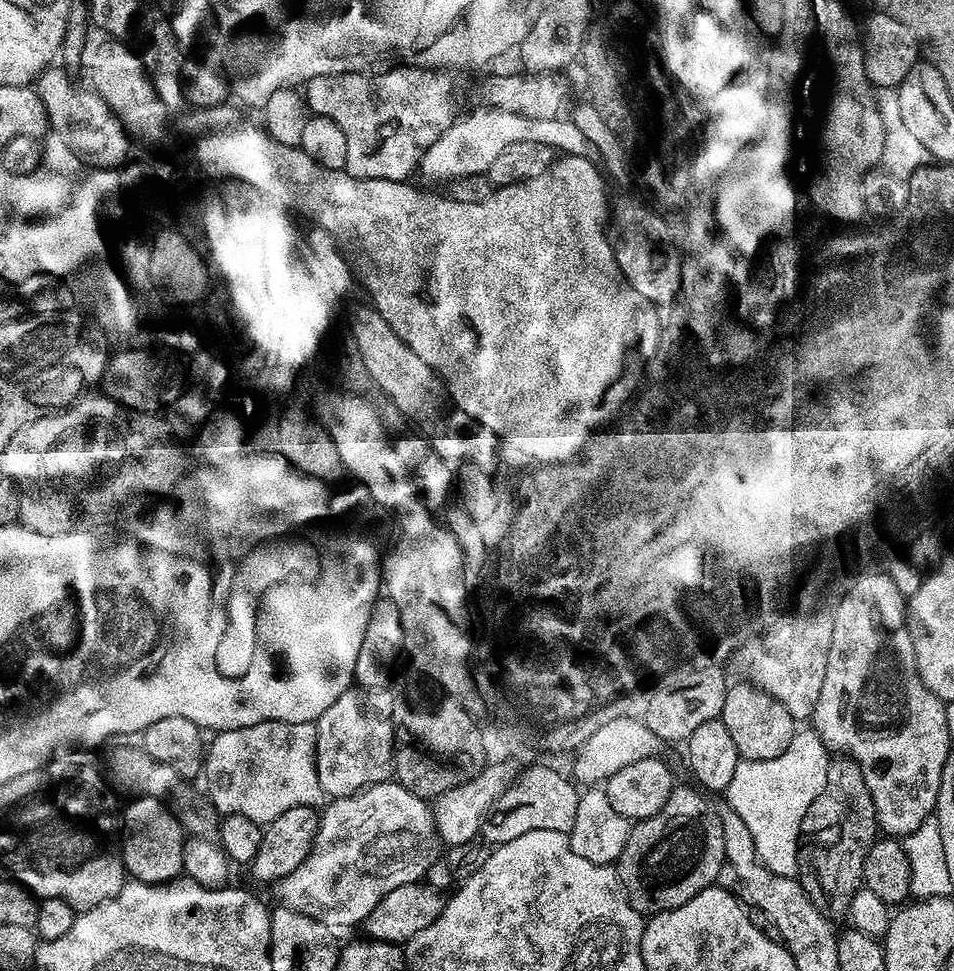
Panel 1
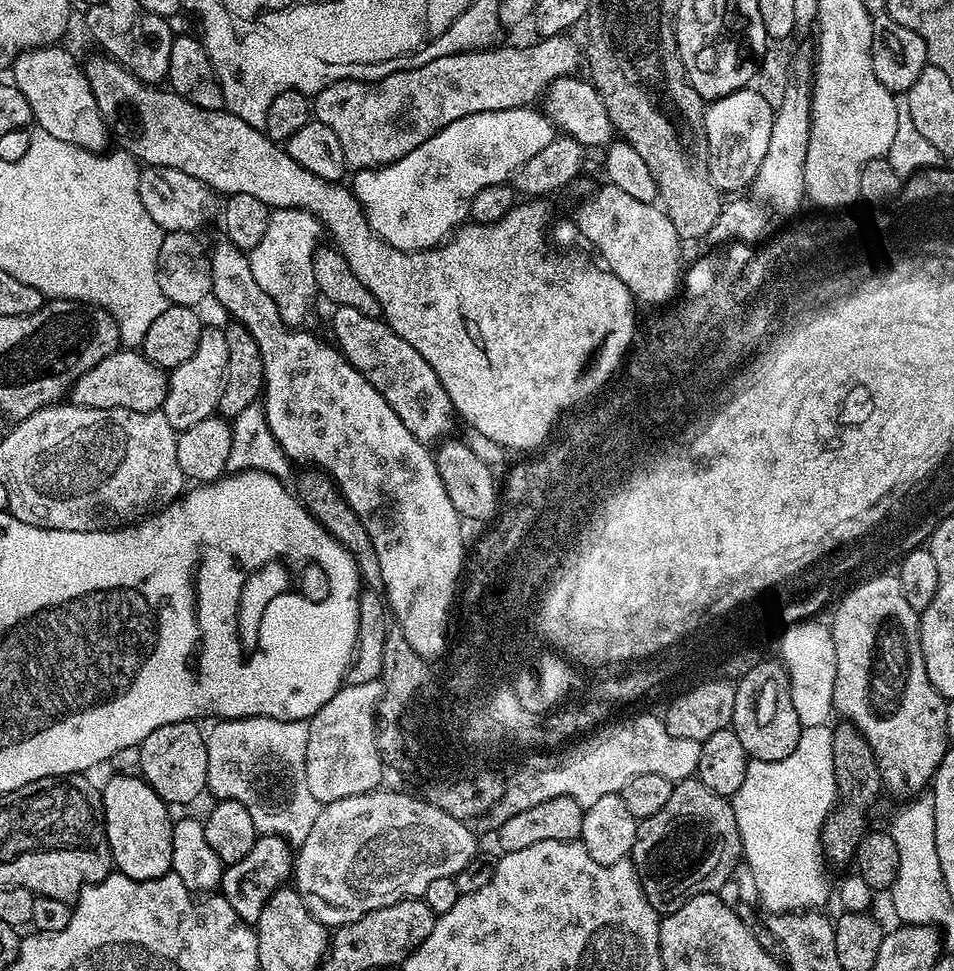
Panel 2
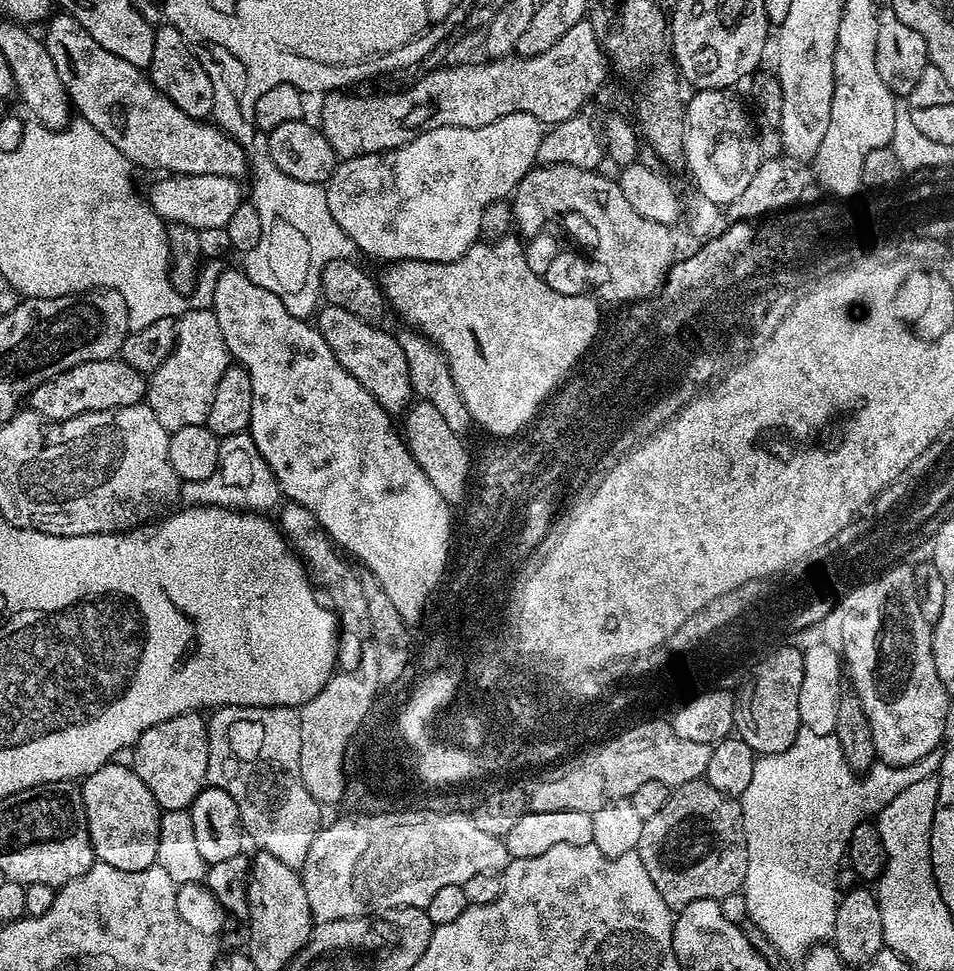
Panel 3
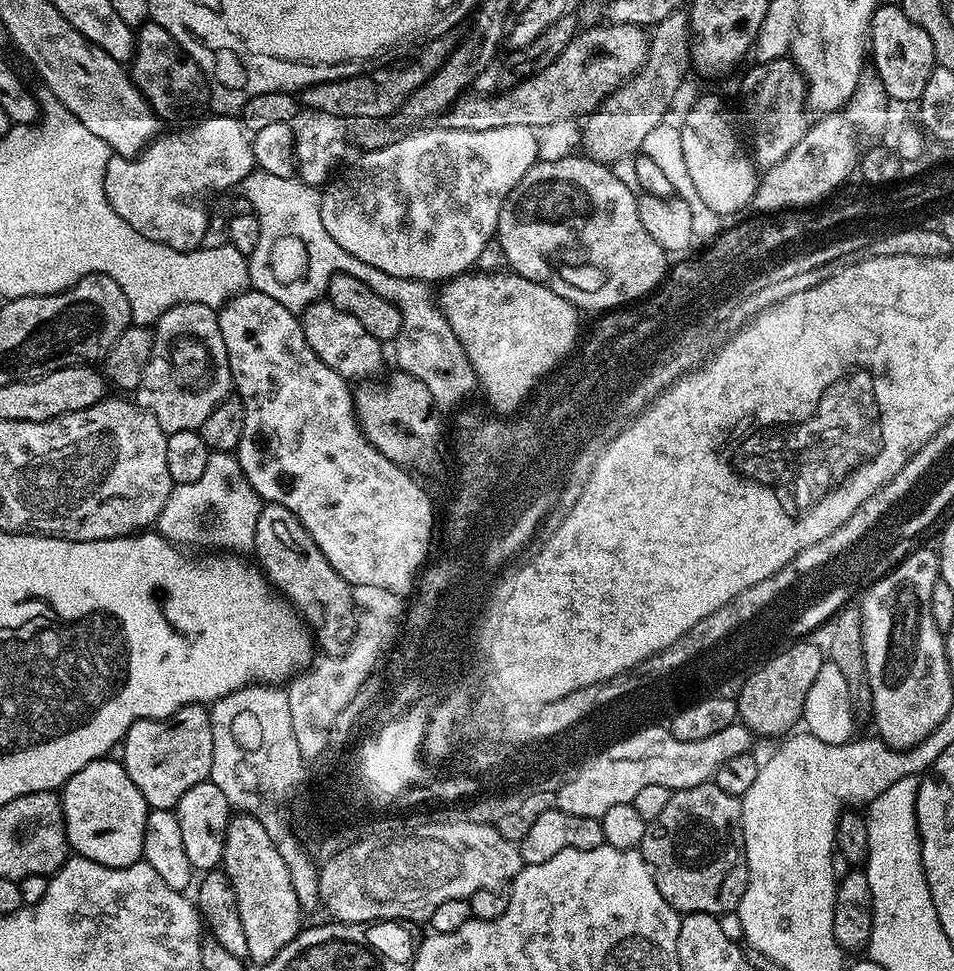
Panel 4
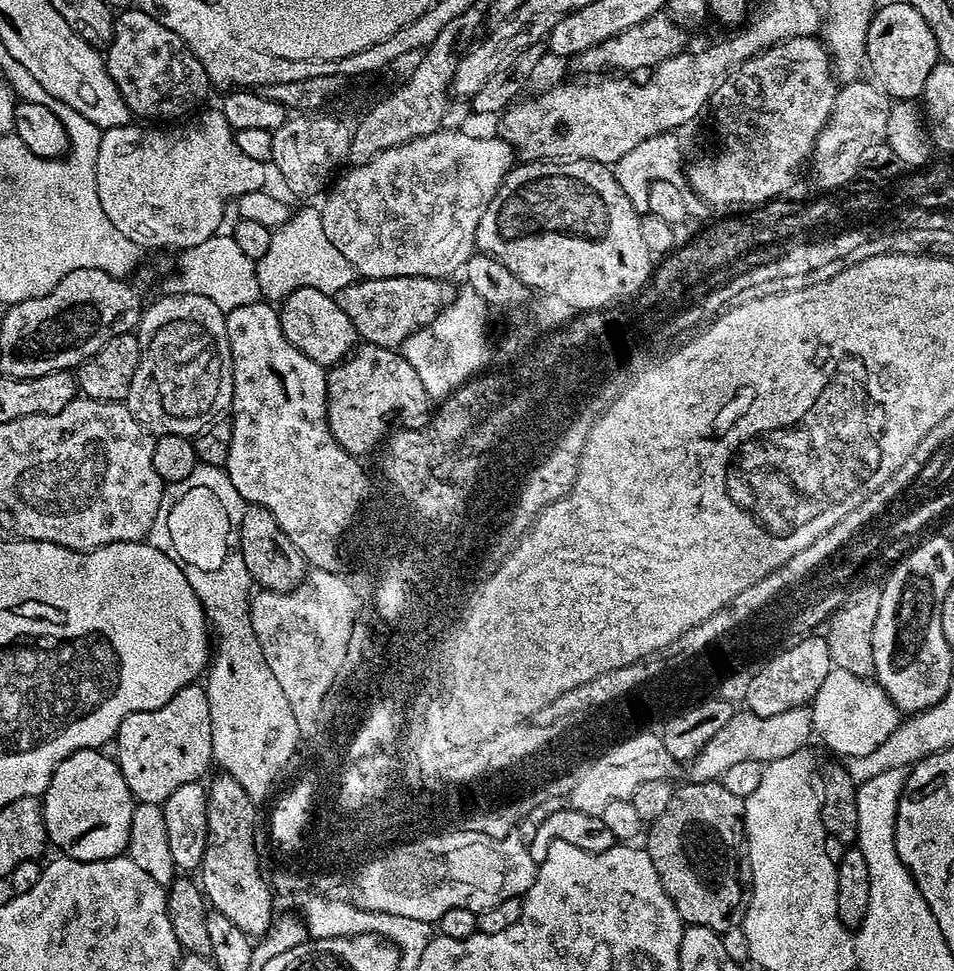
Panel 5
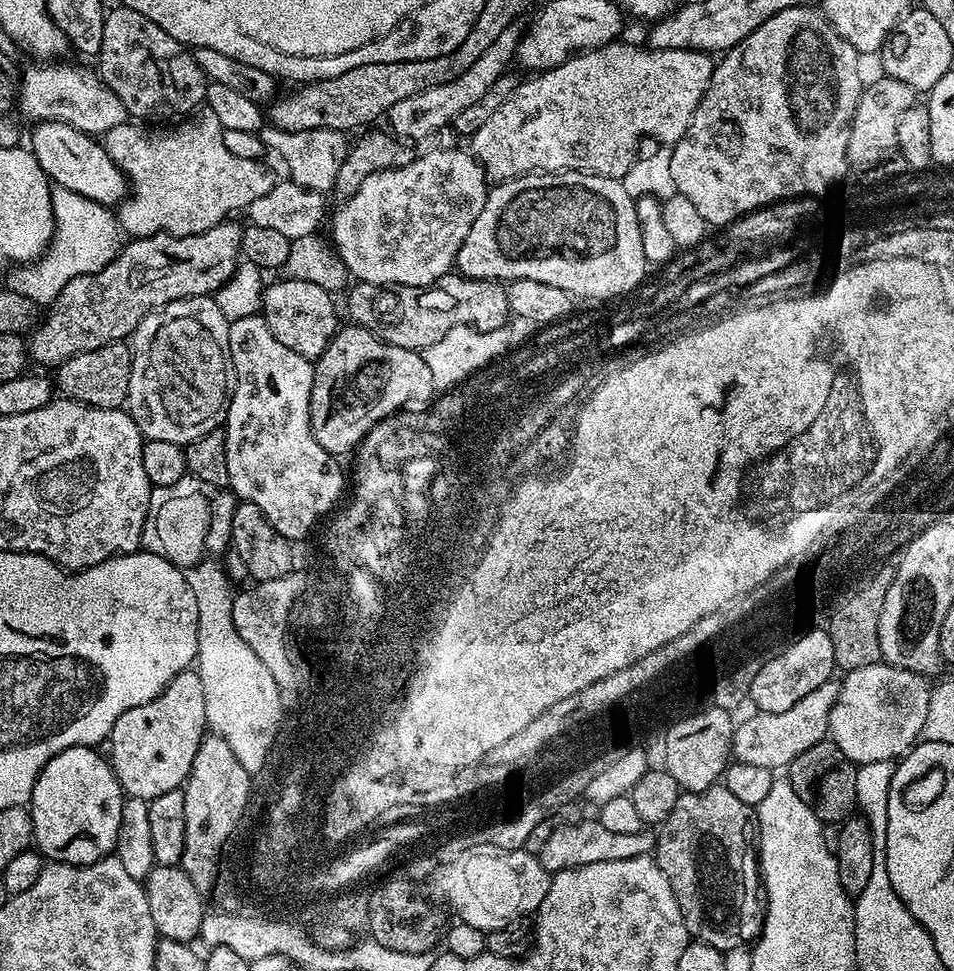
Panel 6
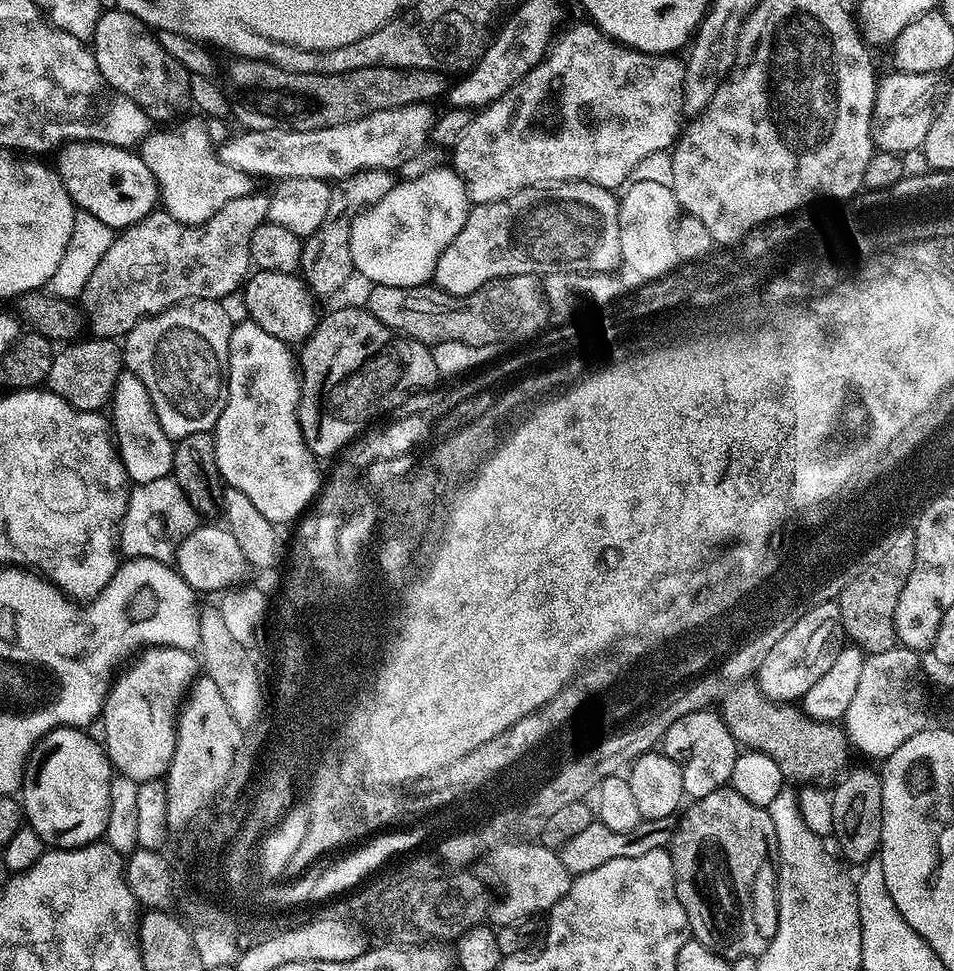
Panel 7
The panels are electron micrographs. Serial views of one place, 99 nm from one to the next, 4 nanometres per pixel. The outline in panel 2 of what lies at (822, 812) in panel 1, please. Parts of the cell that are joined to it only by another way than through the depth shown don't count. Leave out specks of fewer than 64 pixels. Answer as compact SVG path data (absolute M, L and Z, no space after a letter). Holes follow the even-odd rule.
M840 722L832 728L832 753L834 754L834 778L838 803L833 808L824 828L820 832L820 851L825 861L844 864L856 855L856 847L866 833L864 819L872 808L872 803L882 793L878 762L874 758L874 750L870 750L870 742L854 725Z

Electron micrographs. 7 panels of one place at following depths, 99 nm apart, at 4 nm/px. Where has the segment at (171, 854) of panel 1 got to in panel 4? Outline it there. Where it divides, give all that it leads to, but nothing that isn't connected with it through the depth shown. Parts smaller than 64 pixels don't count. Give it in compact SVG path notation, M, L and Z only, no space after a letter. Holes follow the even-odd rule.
M101 758L82 766L78 774L74 774L62 785L60 805L64 811L64 832L68 835L68 846L75 855L85 856L87 860L93 860L102 866L125 868L141 863L146 818L150 809L146 798L142 798L142 790L138 790L138 786L130 782L130 774L126 774L123 763L119 759L112 759Z

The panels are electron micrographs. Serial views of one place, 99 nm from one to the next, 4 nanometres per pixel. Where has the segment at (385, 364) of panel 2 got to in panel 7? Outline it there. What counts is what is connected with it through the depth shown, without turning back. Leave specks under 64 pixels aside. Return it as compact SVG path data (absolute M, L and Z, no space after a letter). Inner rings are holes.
M253 271L242 285L248 319L253 320L266 334L274 334L284 344L299 345L312 335L318 323L317 301L299 275L291 272Z

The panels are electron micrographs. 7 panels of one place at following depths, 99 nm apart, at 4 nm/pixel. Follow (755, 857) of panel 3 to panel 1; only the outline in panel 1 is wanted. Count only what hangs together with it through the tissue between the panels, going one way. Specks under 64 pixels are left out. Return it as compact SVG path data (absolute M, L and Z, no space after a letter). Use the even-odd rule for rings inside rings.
M811 726L801 727L790 746L769 760L741 760L726 793L727 807L733 808L754 837L762 862L774 874L795 877L796 853L800 851L800 827L818 794L826 786L830 753Z

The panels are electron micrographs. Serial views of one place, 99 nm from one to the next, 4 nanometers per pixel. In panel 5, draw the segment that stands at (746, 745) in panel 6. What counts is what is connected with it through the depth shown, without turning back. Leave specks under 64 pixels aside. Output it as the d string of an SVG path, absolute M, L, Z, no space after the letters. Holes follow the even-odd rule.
M807 707L786 710L786 714L770 714L770 718L762 718L758 714L747 710L733 711L730 722L726 722L726 724L718 730L718 733L714 734L709 742L706 742L706 746L702 751L690 762L690 768L692 768L690 780L691 782L717 781L720 776L726 772L727 768L734 766L735 763L754 760L765 764L770 760L786 757L788 754L801 751L807 745L805 743L809 736L811 738L813 732L812 713Z

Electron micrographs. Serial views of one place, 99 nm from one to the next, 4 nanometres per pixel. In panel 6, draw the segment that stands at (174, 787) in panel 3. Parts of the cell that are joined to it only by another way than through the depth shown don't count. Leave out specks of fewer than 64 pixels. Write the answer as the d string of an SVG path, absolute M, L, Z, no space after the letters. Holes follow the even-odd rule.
M183 670L156 696L118 714L110 733L110 755L129 793L155 798L166 786L188 779L195 754L209 730L202 682L195 671Z

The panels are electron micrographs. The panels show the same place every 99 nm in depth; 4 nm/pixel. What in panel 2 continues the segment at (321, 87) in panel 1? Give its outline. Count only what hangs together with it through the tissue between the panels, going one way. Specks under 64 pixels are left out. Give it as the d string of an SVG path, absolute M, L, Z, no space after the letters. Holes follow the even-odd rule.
M561 34L559 36L546 36L540 39L537 39L535 42L537 44L528 44L525 46L525 48L500 48L501 46L492 47L489 46L483 50L477 50L475 52L459 52L458 54L450 54L446 58L434 58L434 62L426 62L426 66L418 66L417 68L411 68L408 72L395 72L394 74L390 74L386 78L382 78L378 82L366 82L365 80L342 80L342 81L336 81L332 85L326 86L325 89L321 90L321 92L317 93L314 96L314 99L311 101L312 110L314 113L314 119L316 119L318 122L322 122L326 126L330 126L330 130L334 130L334 134L338 134L338 142L342 142L342 154L344 155L344 162L345 165L349 169L352 170L359 170L362 168L384 168L387 164L393 164L396 160L401 160L403 156L406 154L410 154L410 150L414 150L418 146L422 146L422 142L426 142L430 139L431 136L433 136L438 130L442 130L446 126L450 126L450 122L458 122L458 118L466 118L470 114L478 114L479 112L497 112L498 110L510 110L511 108L526 108L532 105L535 105L537 102L535 101L538 99L538 101L545 95L545 92L547 91L548 87L551 86L553 82L555 82L556 79L562 78L563 76L571 76L573 73L575 73L577 70L576 67L581 67L582 64L582 48L580 45L580 48L578 45L575 44L574 41L571 40L571 35L568 34Z

